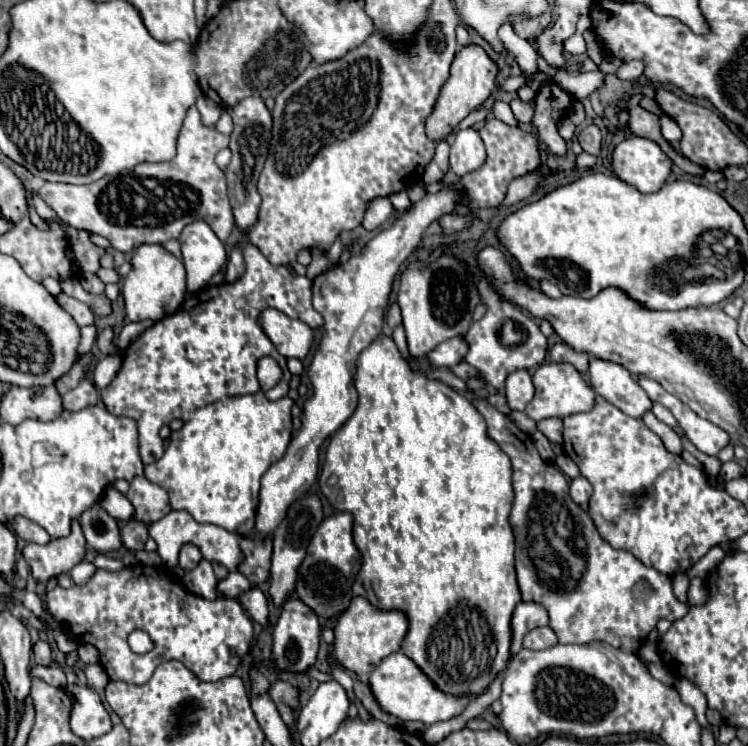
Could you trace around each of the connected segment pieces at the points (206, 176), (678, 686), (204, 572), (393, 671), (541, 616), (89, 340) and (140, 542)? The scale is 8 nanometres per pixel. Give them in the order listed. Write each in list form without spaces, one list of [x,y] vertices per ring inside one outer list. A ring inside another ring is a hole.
[[[190,107],[176,147],[178,153],[172,161],[138,163],[128,171],[106,175],[90,185],[44,183],[38,193],[70,227],[98,233],[122,253],[130,253],[136,243],[178,239],[180,231],[196,219],[204,219],[218,239],[226,241],[234,227],[234,215],[228,201],[226,175],[214,163],[214,157],[220,149],[228,147],[228,135],[218,133],[216,127],[206,127],[198,109]]]
[[[678,679],[674,683],[674,689],[680,693],[680,699],[696,711],[696,719],[698,719],[700,727],[708,729],[708,721],[706,721],[706,709],[708,707],[706,707],[704,693],[694,683],[688,683],[688,679]]]
[[[202,559],[196,569],[184,573],[182,581],[184,581],[184,587],[188,591],[192,591],[194,595],[200,595],[200,597],[210,599],[210,601],[218,597],[218,591],[216,591],[218,579],[216,579],[216,575],[212,571],[212,565],[206,559]]]
[[[402,651],[388,655],[366,679],[366,683],[370,685],[374,697],[378,699],[378,703],[382,705],[382,709],[390,715],[396,715],[404,721],[420,721],[424,725],[432,725],[438,721],[448,721],[456,715],[460,715],[464,711],[464,707],[468,705],[468,701],[472,699],[470,693],[462,693],[462,695],[450,695],[440,691],[432,679],[410,659],[406,657]]]
[[[518,603],[512,613],[512,645],[510,645],[510,659],[522,649],[522,637],[536,629],[548,625],[548,613],[538,603]]]
[[[94,325],[82,327],[82,329],[80,329],[80,345],[78,345],[78,351],[80,351],[80,353],[78,353],[78,359],[76,359],[76,361],[80,361],[86,353],[90,353],[94,341],[96,341],[96,327],[94,327]]]
[[[130,519],[124,527],[122,527],[122,543],[128,551],[136,553],[144,549],[144,543],[148,541],[148,527],[144,527],[142,521]]]

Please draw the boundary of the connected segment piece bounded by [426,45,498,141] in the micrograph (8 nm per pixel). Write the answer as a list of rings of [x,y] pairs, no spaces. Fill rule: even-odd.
[[[464,45],[456,51],[456,57],[450,67],[450,77],[440,89],[440,95],[436,99],[434,111],[426,119],[426,133],[432,141],[440,141],[450,135],[450,131],[468,115],[472,113],[478,105],[482,105],[496,89],[496,75],[498,75],[498,65],[488,57],[488,53],[480,45]]]

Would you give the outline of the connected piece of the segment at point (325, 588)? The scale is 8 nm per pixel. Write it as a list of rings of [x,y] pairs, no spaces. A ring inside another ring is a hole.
[[[336,513],[324,519],[324,523],[320,523],[320,527],[316,529],[312,543],[308,545],[308,559],[298,569],[294,597],[308,605],[320,619],[336,619],[350,607],[350,601],[354,597],[352,585],[356,581],[360,565],[362,555],[352,541],[352,515]]]

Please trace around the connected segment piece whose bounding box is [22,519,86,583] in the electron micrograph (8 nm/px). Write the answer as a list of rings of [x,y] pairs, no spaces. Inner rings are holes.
[[[72,521],[72,533],[62,539],[52,539],[46,545],[28,543],[24,547],[24,559],[28,561],[36,581],[48,581],[60,573],[70,571],[84,559],[86,539],[80,529],[80,523]]]

